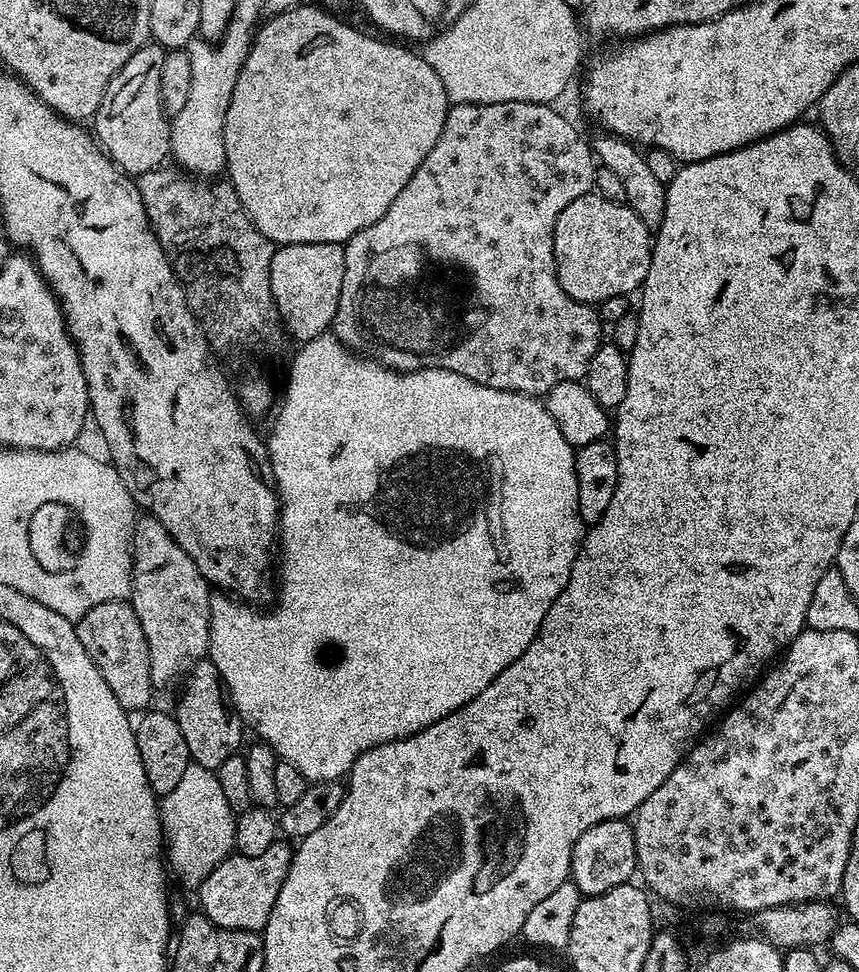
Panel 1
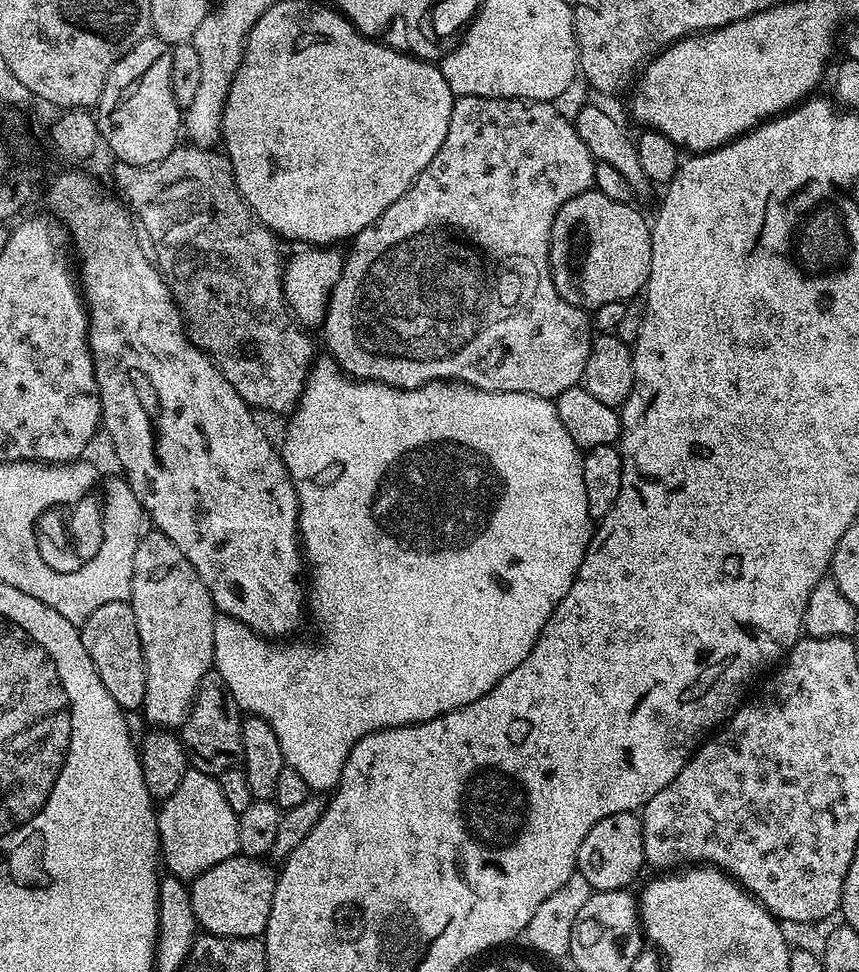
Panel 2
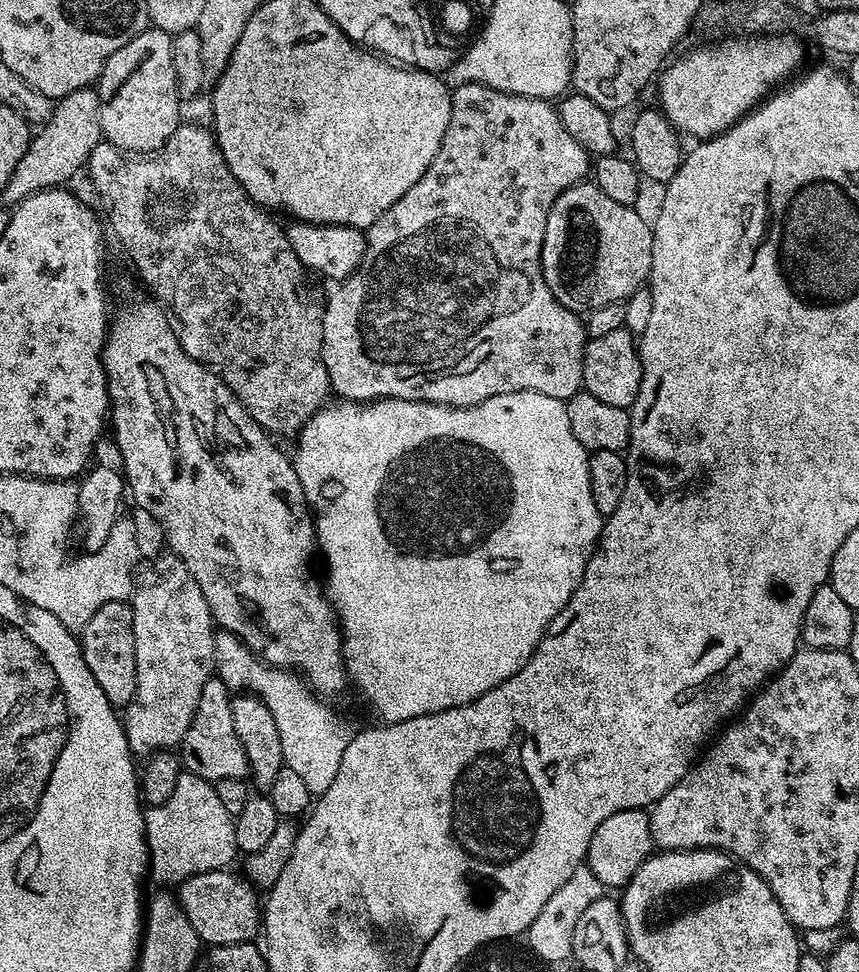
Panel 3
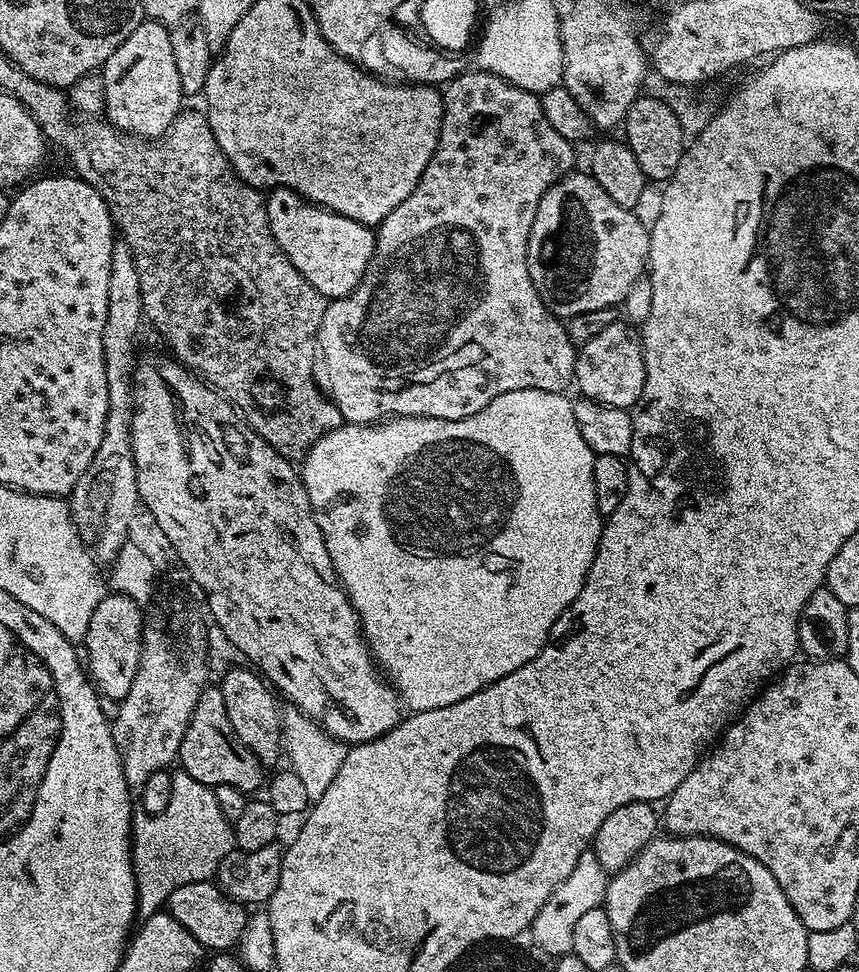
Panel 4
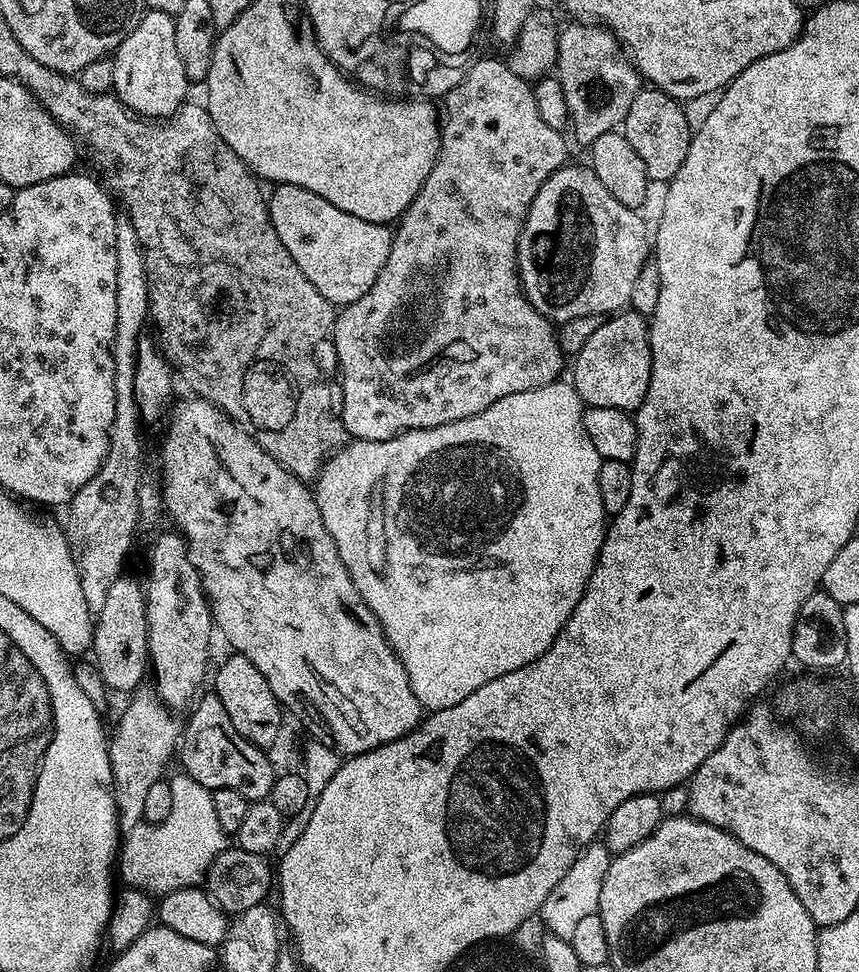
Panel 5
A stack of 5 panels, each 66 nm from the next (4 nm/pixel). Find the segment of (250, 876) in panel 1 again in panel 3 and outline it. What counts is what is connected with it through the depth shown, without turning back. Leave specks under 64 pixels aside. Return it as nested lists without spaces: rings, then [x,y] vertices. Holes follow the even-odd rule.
[[[219,868],[206,874],[198,874],[178,885],[178,899],[190,926],[205,945],[243,944],[253,939],[252,935],[262,928],[262,900],[257,889],[253,888],[241,875],[235,876],[232,870]]]

